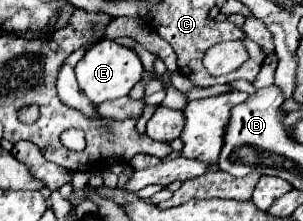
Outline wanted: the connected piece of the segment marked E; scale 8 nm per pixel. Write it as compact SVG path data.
M100 40L96 42L86 54L84 58L76 64L76 78L78 84L82 88L82 92L94 102L94 104L102 104L106 100L114 100L120 96L126 96L132 86L142 78L142 62L138 58L138 54L130 48L124 48L120 44L116 44L114 40Z

